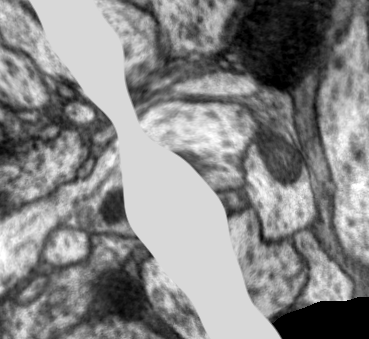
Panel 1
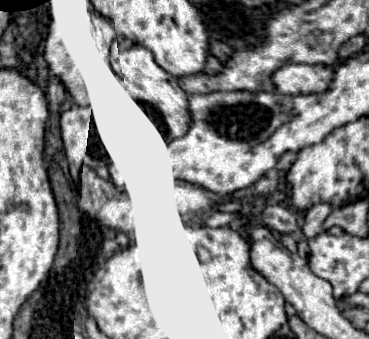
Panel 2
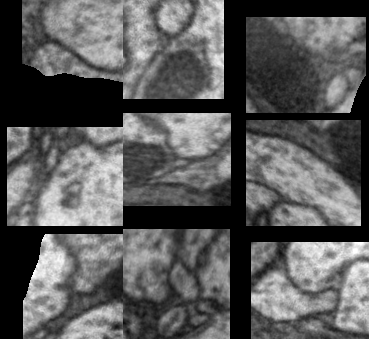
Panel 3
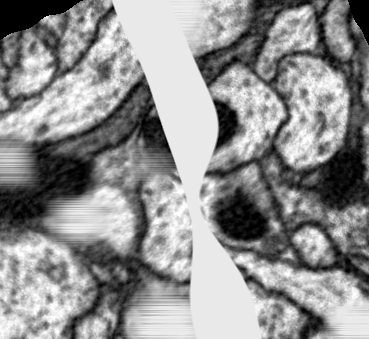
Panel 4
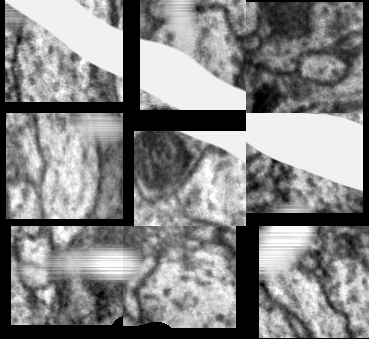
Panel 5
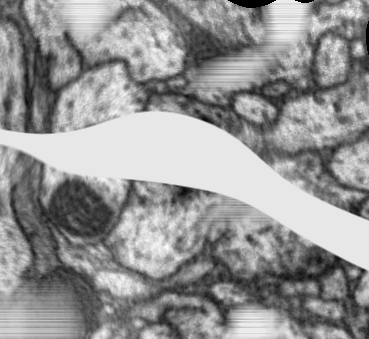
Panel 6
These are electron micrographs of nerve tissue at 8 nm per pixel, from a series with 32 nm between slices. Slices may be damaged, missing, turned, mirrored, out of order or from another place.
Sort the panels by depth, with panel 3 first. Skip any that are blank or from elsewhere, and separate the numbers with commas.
3, 2, 4, 1, 5, 6

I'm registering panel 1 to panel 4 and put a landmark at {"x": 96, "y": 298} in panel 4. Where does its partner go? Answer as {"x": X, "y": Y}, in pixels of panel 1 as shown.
{"x": 160, "y": 51}

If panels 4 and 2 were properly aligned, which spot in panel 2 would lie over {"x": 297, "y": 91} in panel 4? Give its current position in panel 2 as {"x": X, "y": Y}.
{"x": 136, "y": 28}

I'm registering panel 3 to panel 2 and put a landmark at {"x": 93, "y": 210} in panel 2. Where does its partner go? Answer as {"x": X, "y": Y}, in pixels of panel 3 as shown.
{"x": 215, "y": 181}

